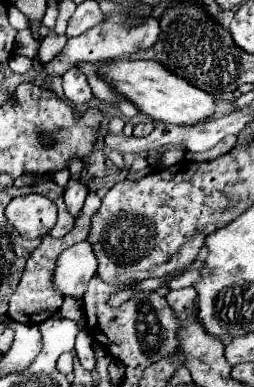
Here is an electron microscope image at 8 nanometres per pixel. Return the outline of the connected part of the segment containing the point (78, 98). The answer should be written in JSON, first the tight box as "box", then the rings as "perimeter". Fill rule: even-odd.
{"box":[62,67,92,105],"perimeter":[[[76,67],[68,69],[68,73],[64,73],[62,85],[64,85],[64,95],[74,105],[80,105],[80,103],[86,103],[88,99],[92,99],[92,91],[86,81],[86,75],[82,71],[78,71]]]}

